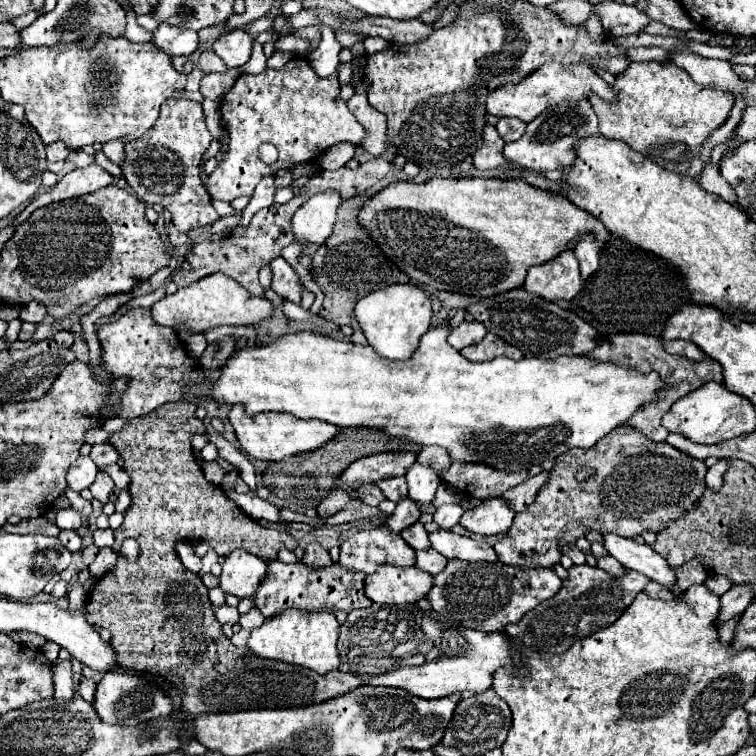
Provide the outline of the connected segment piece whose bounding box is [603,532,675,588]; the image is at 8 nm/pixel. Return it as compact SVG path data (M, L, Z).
M609 532L603 534L603 546L625 568L637 570L659 584L667 584L669 588L675 586L673 568L667 562L663 562L663 556L653 552L647 544L637 544L631 538L623 538Z

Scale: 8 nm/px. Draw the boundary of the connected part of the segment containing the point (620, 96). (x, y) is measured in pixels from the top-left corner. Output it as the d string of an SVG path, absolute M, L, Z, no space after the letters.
M651 60L651 62L631 62L625 72L615 76L615 84L611 88L617 92L617 98L613 98L611 102L599 98L597 94L589 96L589 102L591 102L591 106L593 106L593 110L599 118L601 134L605 138L623 140L635 152L641 152L645 158L655 160L659 166L663 166L671 172L679 172L679 174L697 178L699 168L701 168L699 148L701 148L703 140L707 140L707 136L727 120L729 110L733 106L731 92L725 92L717 86L697 84L695 80L691 80L691 76L687 76L687 72L683 72L675 64L655 62L655 60Z

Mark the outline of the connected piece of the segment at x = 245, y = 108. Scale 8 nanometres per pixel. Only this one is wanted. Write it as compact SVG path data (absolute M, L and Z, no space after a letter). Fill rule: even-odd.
M303 56L291 58L279 70L265 70L257 76L241 74L221 102L223 124L229 132L229 150L219 166L207 176L205 188L211 198L231 202L241 196L251 196L261 178L273 176L279 168L315 160L329 146L339 142L361 144L367 132L339 96L339 86L337 74L319 78ZM263 142L279 150L277 164L267 166L259 160L257 150Z

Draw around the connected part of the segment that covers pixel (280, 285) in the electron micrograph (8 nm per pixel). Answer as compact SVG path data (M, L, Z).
M277 256L275 260L271 260L271 268L273 268L271 288L279 296L283 296L285 300L291 300L297 306L309 310L313 300L315 300L315 296L313 296L313 292L303 288L303 284L301 284L297 272L293 270L293 266L283 256Z

